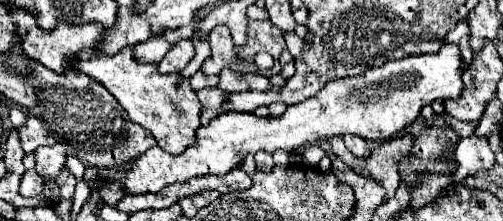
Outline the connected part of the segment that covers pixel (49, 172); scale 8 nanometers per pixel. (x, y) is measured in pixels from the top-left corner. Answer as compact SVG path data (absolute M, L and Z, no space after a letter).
M54 144L54 146L40 146L34 152L34 156L36 156L36 172L46 180L54 180L64 168L68 154L62 144Z

